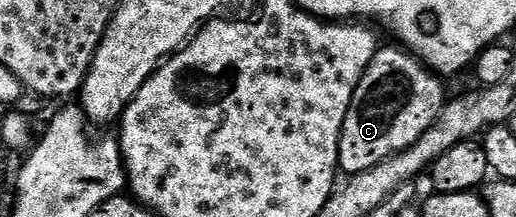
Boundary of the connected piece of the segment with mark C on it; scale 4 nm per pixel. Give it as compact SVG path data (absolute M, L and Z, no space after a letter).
M381 46L366 69L352 98L340 134L340 166L345 176L362 173L392 155L410 149L444 111L445 80L429 69L418 56L399 46Z

